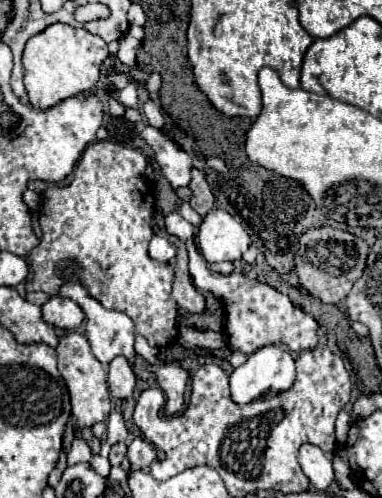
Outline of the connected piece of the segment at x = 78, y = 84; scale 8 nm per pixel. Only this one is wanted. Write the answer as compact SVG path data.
M63 23L49 25L45 31L27 41L23 53L23 67L25 67L23 83L27 89L29 103L45 111L63 99L89 91L91 87L95 87L101 75L101 63L107 57L109 57L107 43L101 37L85 29L75 29Z

